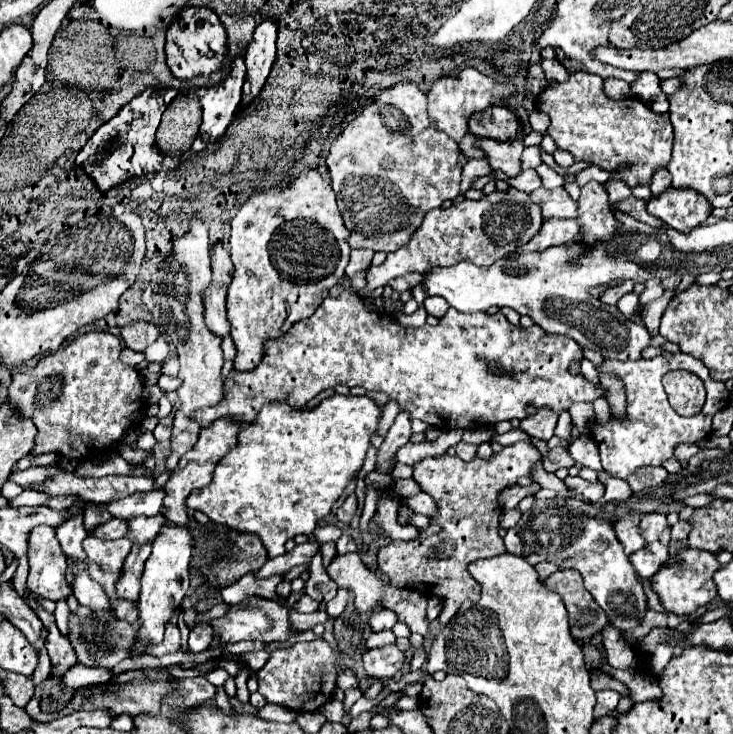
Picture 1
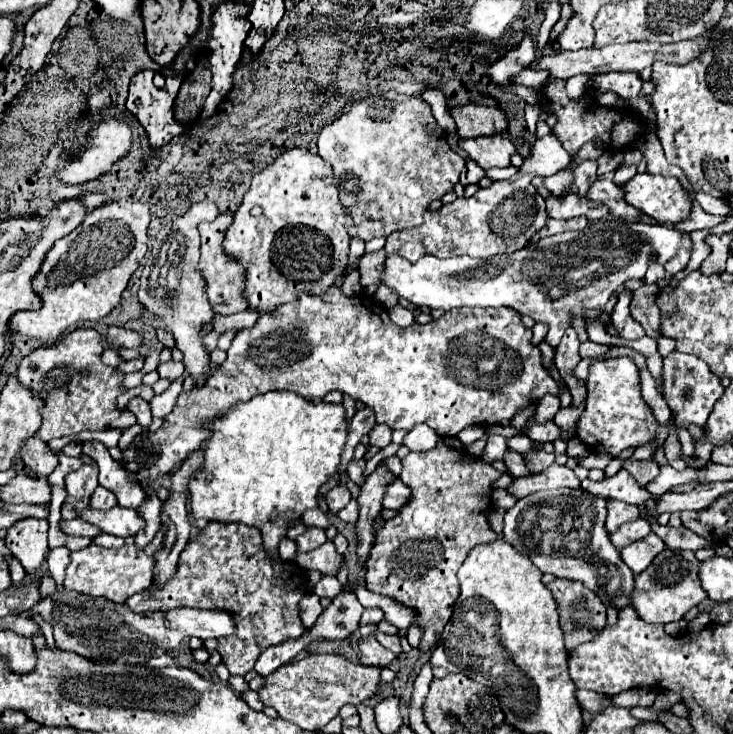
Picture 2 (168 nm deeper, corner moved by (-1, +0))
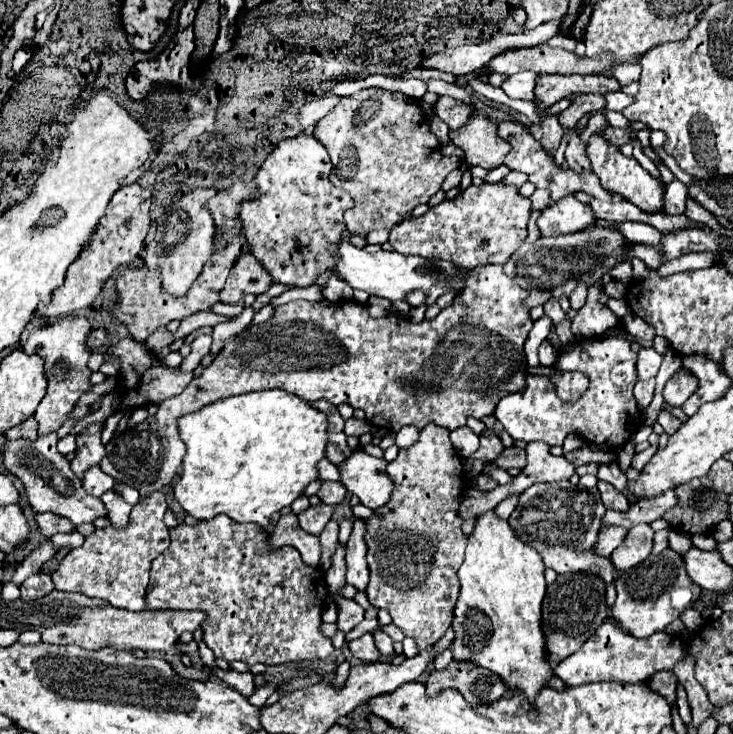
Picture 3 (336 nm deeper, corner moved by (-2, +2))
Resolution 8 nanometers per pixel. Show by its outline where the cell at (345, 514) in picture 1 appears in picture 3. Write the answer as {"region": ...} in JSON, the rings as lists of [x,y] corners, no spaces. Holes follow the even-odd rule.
{"region":[[[323,481],[317,491],[317,497],[325,505],[337,505],[345,499],[345,487],[339,485],[337,481]]]}

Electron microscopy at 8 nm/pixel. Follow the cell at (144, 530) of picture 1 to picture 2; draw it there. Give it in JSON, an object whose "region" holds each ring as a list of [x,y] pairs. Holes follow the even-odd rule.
{"region":[[[86,507],[80,517],[96,527],[100,527],[104,533],[116,535],[116,537],[130,537],[136,535],[138,531],[142,531],[146,527],[144,517],[136,511],[136,509],[126,509],[126,507],[114,507],[112,511],[92,511],[90,507]]]}

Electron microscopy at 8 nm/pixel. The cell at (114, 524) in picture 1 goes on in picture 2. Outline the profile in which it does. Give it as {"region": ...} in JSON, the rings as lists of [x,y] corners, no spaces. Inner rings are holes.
{"region":[[[72,519],[72,521],[60,521],[60,527],[64,533],[68,535],[78,535],[78,537],[88,537],[94,539],[96,535],[100,535],[100,527],[94,527],[92,523],[84,521],[84,519]]]}

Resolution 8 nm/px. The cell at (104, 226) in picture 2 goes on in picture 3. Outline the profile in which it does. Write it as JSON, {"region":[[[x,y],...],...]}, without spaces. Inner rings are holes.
{"region":[[[131,183],[121,187],[113,201],[109,203],[107,215],[101,219],[101,225],[97,227],[97,233],[91,237],[91,245],[85,247],[77,261],[73,261],[67,269],[67,279],[61,287],[53,291],[53,297],[49,305],[43,305],[37,309],[37,315],[41,317],[63,317],[73,315],[75,311],[93,305],[95,297],[101,293],[103,283],[111,277],[111,273],[117,267],[129,265],[137,253],[141,251],[143,239],[149,231],[149,205],[151,205],[151,191],[143,189],[139,183]]]}

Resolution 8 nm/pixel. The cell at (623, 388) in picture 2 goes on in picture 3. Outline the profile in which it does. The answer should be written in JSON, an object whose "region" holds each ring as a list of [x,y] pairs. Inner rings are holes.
{"region":[[[623,331],[615,335],[603,333],[601,337],[593,339],[575,339],[563,349],[563,353],[559,353],[553,369],[559,373],[581,371],[589,377],[589,387],[581,395],[581,399],[577,399],[575,403],[563,403],[557,397],[555,385],[549,375],[527,375],[525,389],[503,397],[497,403],[493,415],[503,423],[505,431],[513,439],[527,443],[545,441],[547,445],[563,445],[567,433],[575,431],[587,443],[621,447],[639,421],[639,407],[633,397],[635,359],[637,355],[631,351],[631,343],[627,343],[627,335]]]}

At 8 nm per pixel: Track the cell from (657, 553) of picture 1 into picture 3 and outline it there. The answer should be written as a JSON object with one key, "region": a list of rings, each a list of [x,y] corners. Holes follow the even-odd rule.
{"region":[[[635,525],[633,529],[629,529],[625,541],[609,557],[613,567],[617,571],[625,571],[645,561],[645,557],[653,549],[653,535],[655,531],[649,525]]]}

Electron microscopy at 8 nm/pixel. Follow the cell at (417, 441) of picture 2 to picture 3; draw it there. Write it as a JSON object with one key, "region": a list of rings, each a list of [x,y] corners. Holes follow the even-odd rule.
{"region":[[[407,425],[407,427],[401,427],[401,431],[395,435],[395,445],[397,447],[409,447],[417,441],[419,437],[419,429],[413,427],[413,425]]]}

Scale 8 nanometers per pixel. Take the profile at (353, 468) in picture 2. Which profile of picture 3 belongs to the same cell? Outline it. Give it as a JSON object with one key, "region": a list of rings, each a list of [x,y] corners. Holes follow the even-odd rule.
{"region":[[[315,401],[315,403],[311,403],[311,407],[319,409],[321,413],[327,415],[327,421],[329,421],[327,437],[329,437],[329,441],[327,441],[325,457],[327,457],[331,463],[339,465],[339,463],[345,461],[345,457],[351,453],[349,447],[347,447],[347,437],[345,437],[345,433],[343,433],[345,421],[343,421],[343,417],[339,415],[337,407],[329,405],[329,401]]]}

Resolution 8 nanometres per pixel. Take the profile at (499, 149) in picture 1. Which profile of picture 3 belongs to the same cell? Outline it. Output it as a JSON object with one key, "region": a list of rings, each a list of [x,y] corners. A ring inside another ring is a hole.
{"region":[[[477,111],[463,127],[449,131],[449,137],[457,147],[465,151],[465,163],[479,165],[487,171],[499,167],[505,153],[509,153],[511,149],[511,145],[505,139],[497,137],[497,123],[489,121]]]}

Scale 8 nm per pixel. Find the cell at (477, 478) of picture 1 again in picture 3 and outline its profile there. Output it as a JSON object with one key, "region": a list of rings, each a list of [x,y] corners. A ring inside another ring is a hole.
{"region":[[[425,425],[417,443],[399,449],[397,459],[387,465],[385,473],[393,481],[391,499],[365,521],[371,577],[367,599],[371,605],[387,609],[393,623],[415,639],[419,649],[427,649],[451,627],[459,597],[457,569],[467,543],[459,517],[459,503],[467,483],[465,471],[449,441],[449,429]]]}

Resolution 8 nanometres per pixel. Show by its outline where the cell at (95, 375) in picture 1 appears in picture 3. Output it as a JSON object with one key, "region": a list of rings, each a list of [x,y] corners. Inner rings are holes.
{"region":[[[67,315],[57,319],[51,325],[41,327],[39,331],[33,331],[23,345],[25,353],[35,353],[43,357],[45,361],[45,375],[47,375],[47,395],[43,397],[41,405],[35,411],[35,419],[39,421],[39,433],[51,433],[53,429],[59,429],[73,411],[75,401],[91,389],[89,377],[91,371],[87,369],[87,359],[91,355],[89,347],[85,345],[85,339],[91,331],[91,325],[81,315]]]}

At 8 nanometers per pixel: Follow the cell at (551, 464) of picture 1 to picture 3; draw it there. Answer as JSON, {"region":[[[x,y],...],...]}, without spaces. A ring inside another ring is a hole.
{"region":[[[517,446],[505,447],[503,453],[493,461],[497,467],[501,469],[511,469],[511,467],[517,467],[517,469],[523,469],[525,467],[525,451],[519,449]]]}

